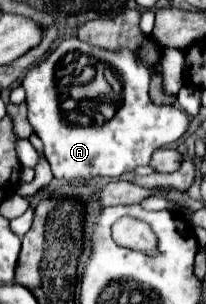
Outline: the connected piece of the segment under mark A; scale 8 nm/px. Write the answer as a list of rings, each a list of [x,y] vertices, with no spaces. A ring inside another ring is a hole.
[[[77,36],[59,44],[45,60],[27,70],[23,88],[27,92],[29,124],[43,140],[45,156],[51,164],[53,176],[63,180],[93,178],[93,176],[121,176],[139,166],[147,166],[157,148],[177,142],[189,128],[189,116],[175,106],[155,106],[149,100],[149,70],[129,50],[107,52],[81,42]]]

